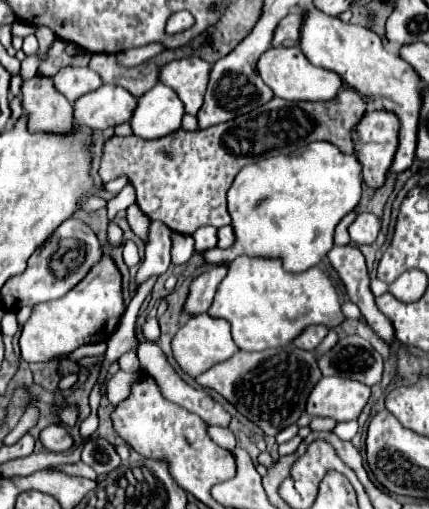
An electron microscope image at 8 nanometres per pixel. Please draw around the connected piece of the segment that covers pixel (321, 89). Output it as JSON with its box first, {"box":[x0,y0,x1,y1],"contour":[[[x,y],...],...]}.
{"box":[257,47,341,101],"contour":[[[271,47],[267,49],[257,61],[257,73],[261,75],[263,83],[271,87],[275,97],[291,99],[291,101],[325,101],[337,95],[341,79],[337,73],[331,73],[323,67],[315,67],[303,57],[301,49],[295,47]]]}

